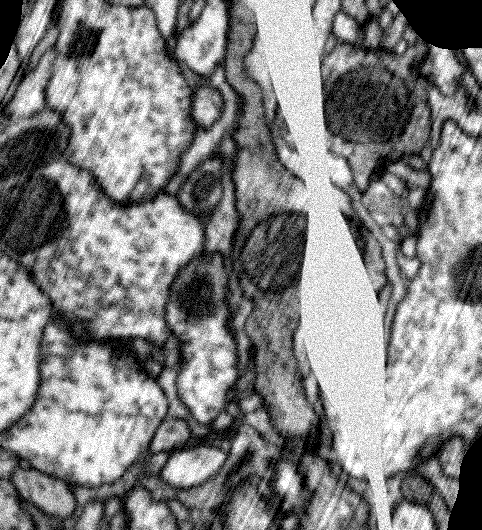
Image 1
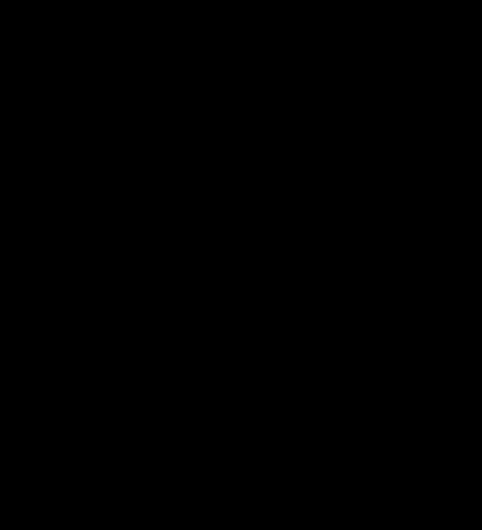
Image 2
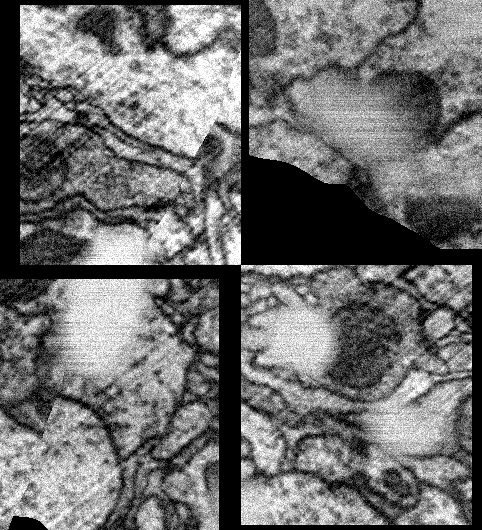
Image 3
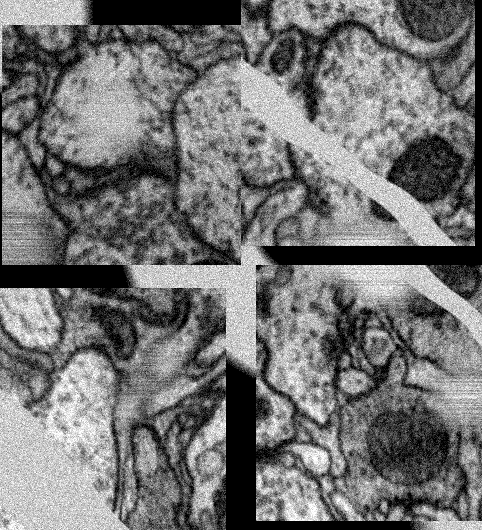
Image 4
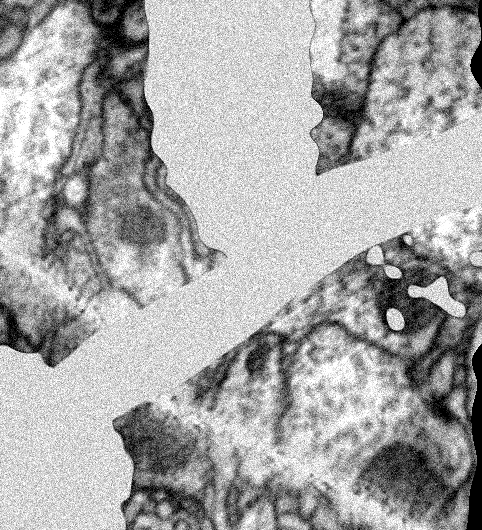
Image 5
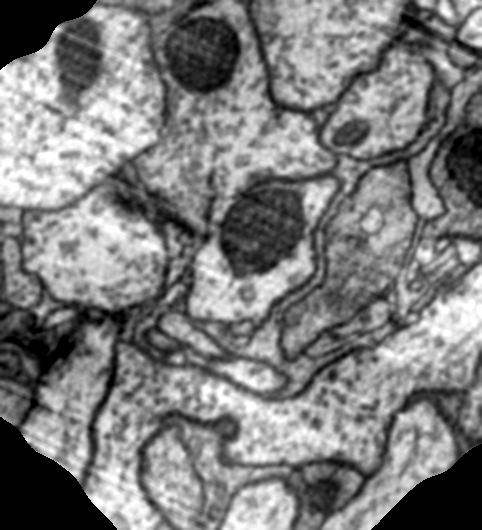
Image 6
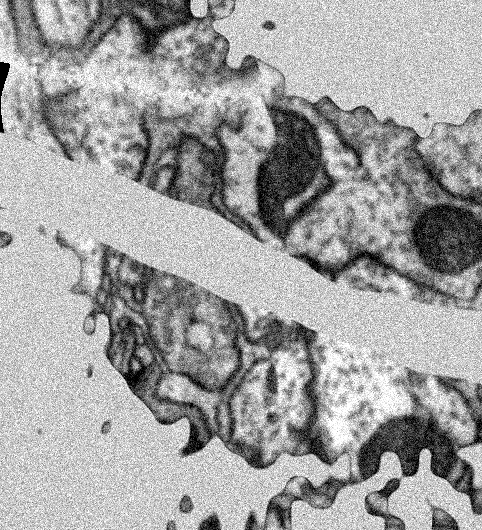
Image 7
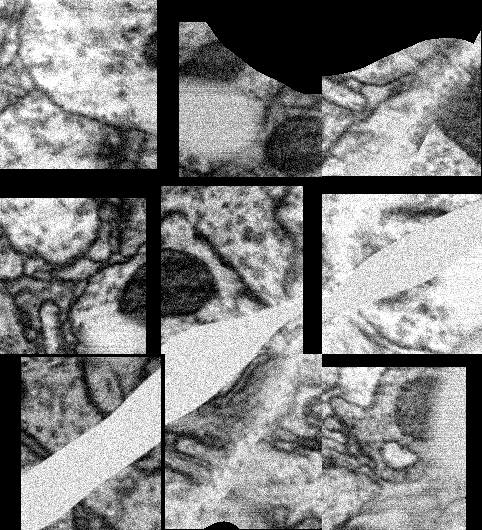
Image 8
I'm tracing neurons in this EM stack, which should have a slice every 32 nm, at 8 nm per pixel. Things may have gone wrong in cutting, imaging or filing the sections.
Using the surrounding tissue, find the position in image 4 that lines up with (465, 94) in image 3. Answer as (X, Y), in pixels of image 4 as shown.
(177, 243)

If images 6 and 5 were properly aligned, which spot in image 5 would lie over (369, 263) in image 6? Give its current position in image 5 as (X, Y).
(118, 225)

